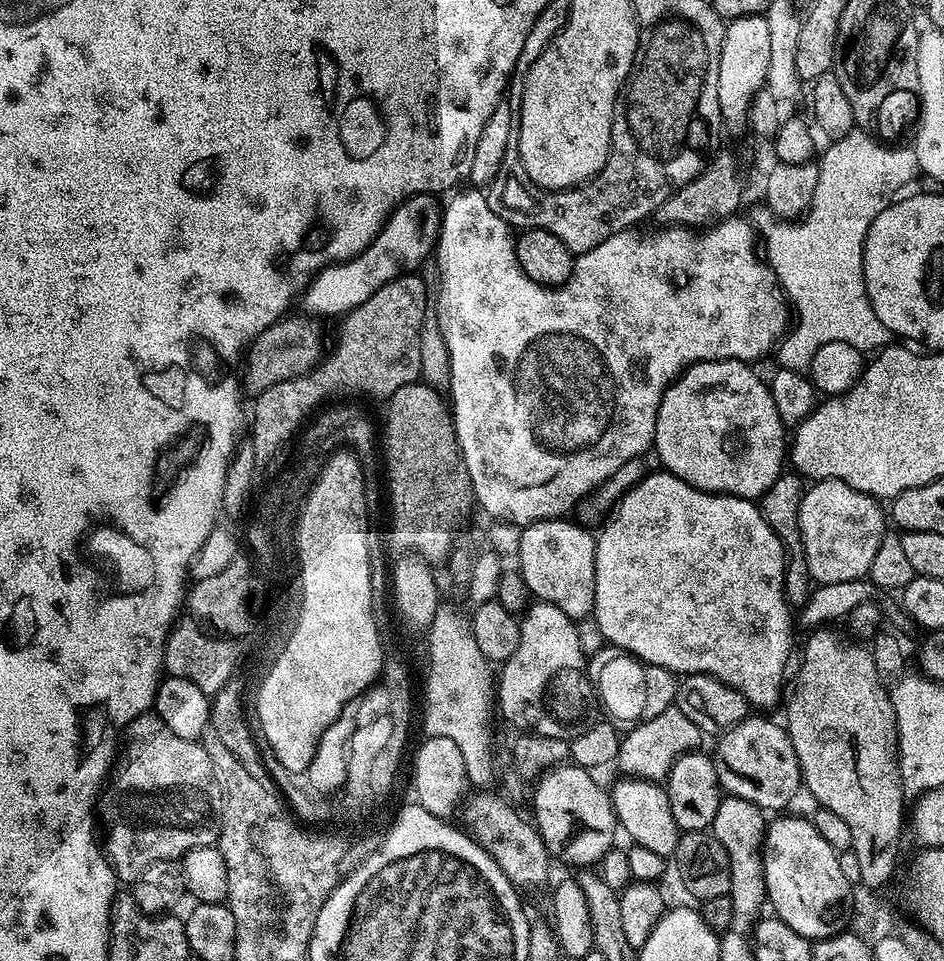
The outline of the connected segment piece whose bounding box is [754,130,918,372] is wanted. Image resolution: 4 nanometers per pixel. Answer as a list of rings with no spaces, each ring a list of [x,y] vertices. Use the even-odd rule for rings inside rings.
[[[853,130],[845,136],[835,137],[829,144],[832,145],[825,150],[824,157],[823,152],[819,157],[818,186],[814,186],[812,204],[802,218],[777,218],[767,207],[761,206],[754,219],[766,263],[784,289],[794,313],[794,323],[779,341],[774,356],[780,359],[779,367],[795,372],[804,372],[809,368],[814,354],[818,354],[819,348],[826,346],[826,342],[850,342],[850,346],[865,354],[889,347],[889,330],[882,326],[878,314],[874,314],[874,306],[868,297],[865,244],[874,218],[878,218],[878,214],[882,214],[882,210],[886,210],[918,175],[915,147],[889,146],[864,130]]]

